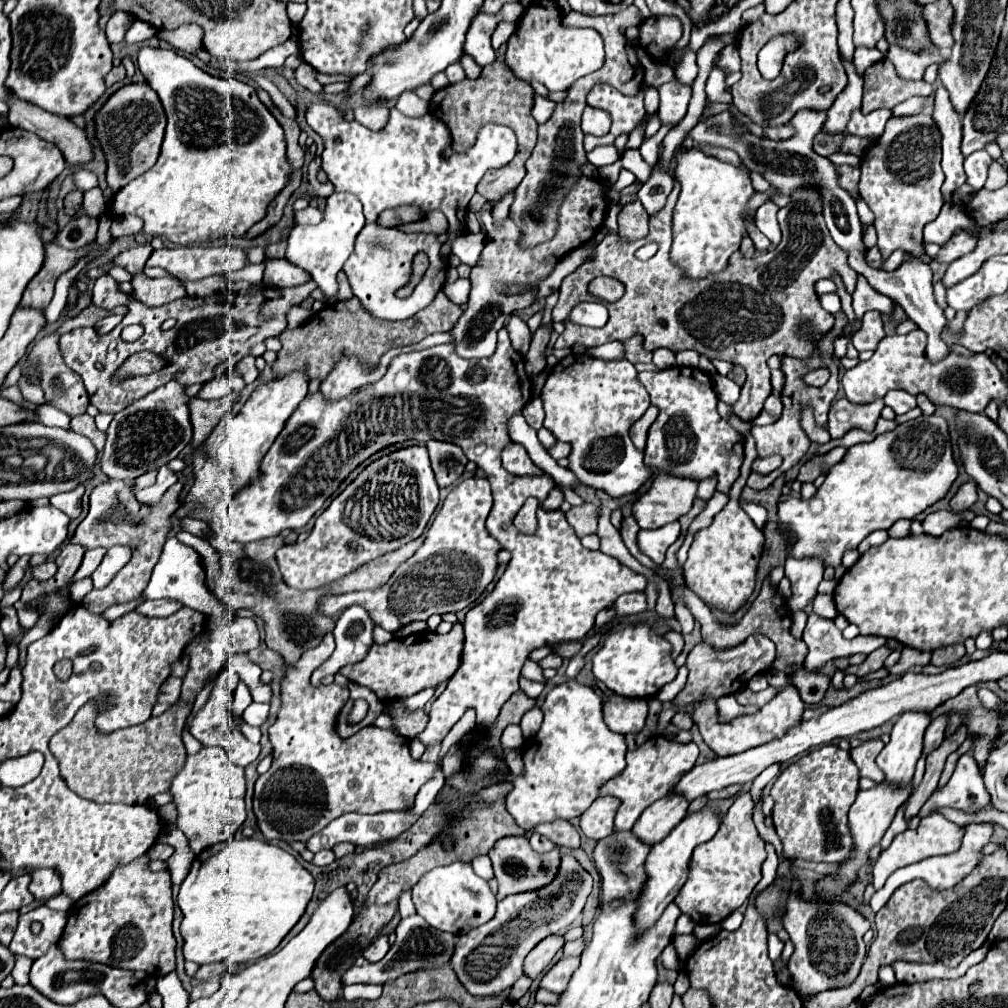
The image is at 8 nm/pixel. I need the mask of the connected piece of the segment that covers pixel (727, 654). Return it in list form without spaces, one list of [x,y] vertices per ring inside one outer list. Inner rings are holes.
[[[751,635],[741,645],[735,645],[731,649],[725,649],[725,651],[717,651],[707,643],[699,643],[699,645],[695,645],[691,649],[691,653],[687,657],[685,665],[689,669],[689,679],[687,679],[683,691],[675,697],[673,705],[675,707],[693,705],[695,701],[701,699],[703,693],[707,693],[707,695],[711,695],[715,699],[719,699],[723,695],[737,693],[747,685],[747,681],[753,675],[767,673],[771,669],[771,663],[775,661],[775,657],[777,657],[775,644],[764,635],[762,637]],[[759,639],[762,639],[762,642]]]

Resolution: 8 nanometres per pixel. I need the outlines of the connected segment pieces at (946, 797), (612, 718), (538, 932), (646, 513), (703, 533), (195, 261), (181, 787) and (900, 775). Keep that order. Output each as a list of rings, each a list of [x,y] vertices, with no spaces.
[[[969,753],[959,759],[949,783],[943,789],[937,789],[921,807],[919,817],[933,813],[937,807],[953,807],[967,813],[985,811],[991,807],[989,793],[985,791],[983,779],[979,775],[979,767]]]
[[[607,695],[603,699],[603,719],[607,721],[607,727],[611,727],[611,731],[615,733],[639,733],[645,727],[647,701]]]
[[[565,855],[561,859],[563,865],[553,883],[539,891],[511,895],[509,899],[499,901],[497,913],[489,923],[457,937],[451,967],[471,995],[487,997],[509,989],[523,975],[523,959],[527,953],[545,937],[565,931],[573,919],[579,917],[585,899],[591,893],[593,879],[573,857]]]
[[[659,473],[649,491],[633,503],[633,517],[641,529],[659,529],[685,515],[691,509],[695,495],[695,481]]]
[[[751,430],[744,439],[744,453],[745,459],[741,466],[740,476],[731,489],[731,501],[715,515],[711,527],[701,529],[695,535],[695,541],[689,549],[687,563],[683,565],[685,585],[705,603],[715,605],[717,609],[723,609],[727,613],[737,611],[745,603],[745,599],[753,593],[757,563],[761,557],[763,541],[765,541],[763,533],[755,527],[755,523],[747,517],[747,513],[739,509],[738,503],[741,490],[751,473],[751,465],[758,456]]]
[[[163,247],[153,251],[149,267],[163,267],[181,281],[197,281],[203,277],[231,273],[245,267],[245,251],[237,247]]]
[[[203,747],[187,755],[181,771],[171,779],[171,801],[177,807],[175,825],[185,833],[189,847],[199,855],[209,845],[233,839],[245,821],[245,777],[243,769],[233,765],[221,747]]]
[[[925,711],[903,713],[891,731],[891,741],[877,757],[887,783],[905,785],[915,773],[915,763],[923,753],[923,735],[931,717]]]

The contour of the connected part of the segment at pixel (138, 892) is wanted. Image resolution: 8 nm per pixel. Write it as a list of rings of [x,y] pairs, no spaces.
[[[147,855],[137,857],[129,865],[115,869],[109,881],[99,889],[75,901],[59,939],[59,947],[67,959],[105,963],[109,967],[143,971],[155,977],[175,971],[171,877],[167,871],[149,871],[147,863]]]

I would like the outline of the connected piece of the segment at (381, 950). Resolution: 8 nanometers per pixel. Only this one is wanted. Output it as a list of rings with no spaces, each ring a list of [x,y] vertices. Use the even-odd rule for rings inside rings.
[[[379,937],[377,941],[373,941],[365,951],[363,951],[363,957],[369,961],[369,963],[377,963],[385,957],[385,953],[389,951],[389,943],[387,943],[387,937]]]

